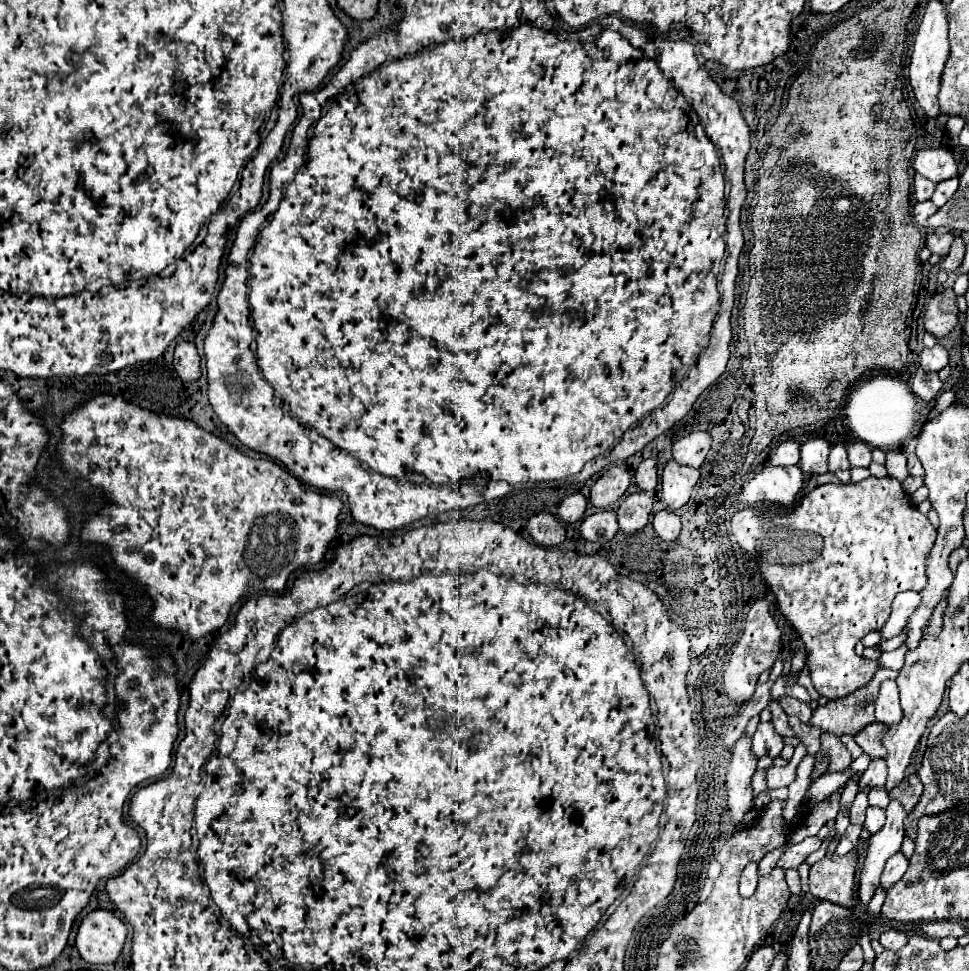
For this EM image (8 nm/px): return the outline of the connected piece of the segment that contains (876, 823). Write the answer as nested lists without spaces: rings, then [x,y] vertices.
[[[870,807],[868,813],[866,813],[866,823],[864,823],[864,829],[874,835],[876,831],[880,831],[884,827],[884,809],[880,807]]]

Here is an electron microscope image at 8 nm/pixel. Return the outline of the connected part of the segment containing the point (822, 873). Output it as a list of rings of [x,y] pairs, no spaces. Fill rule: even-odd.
[[[832,853],[810,867],[810,893],[820,901],[854,907],[854,871],[858,855],[848,853],[844,857]]]

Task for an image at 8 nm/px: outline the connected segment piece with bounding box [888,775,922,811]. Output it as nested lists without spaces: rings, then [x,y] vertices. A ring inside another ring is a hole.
[[[912,775],[912,777],[908,777],[902,785],[898,785],[896,789],[892,789],[888,795],[890,795],[890,799],[892,799],[892,797],[900,797],[900,803],[904,805],[904,809],[906,809],[906,811],[912,811],[914,805],[918,803],[920,795],[922,795],[920,779],[918,779],[916,775]]]

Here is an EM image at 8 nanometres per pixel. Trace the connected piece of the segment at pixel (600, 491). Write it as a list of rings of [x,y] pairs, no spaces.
[[[610,467],[590,489],[590,501],[596,507],[608,507],[616,503],[630,487],[630,473],[624,467]]]

